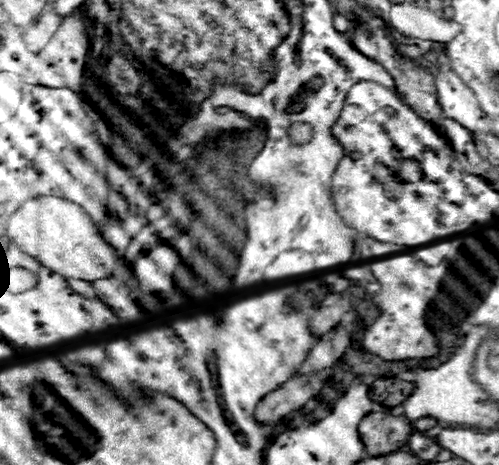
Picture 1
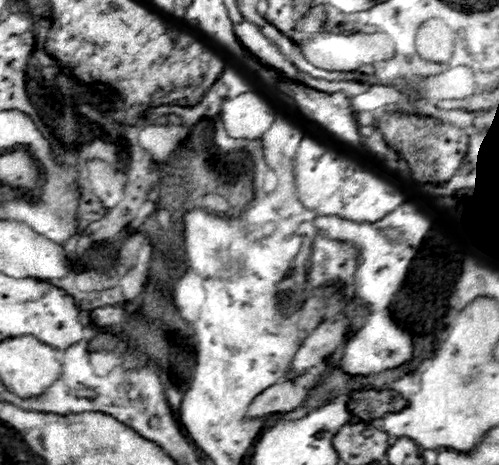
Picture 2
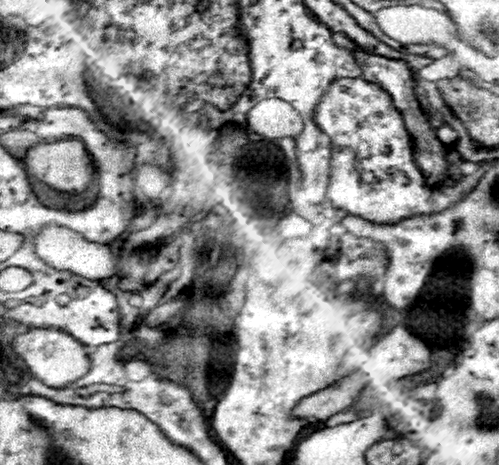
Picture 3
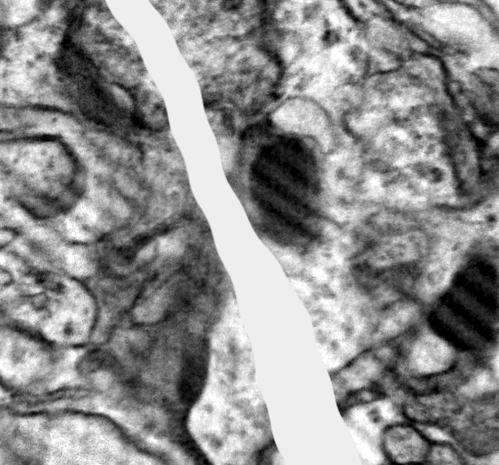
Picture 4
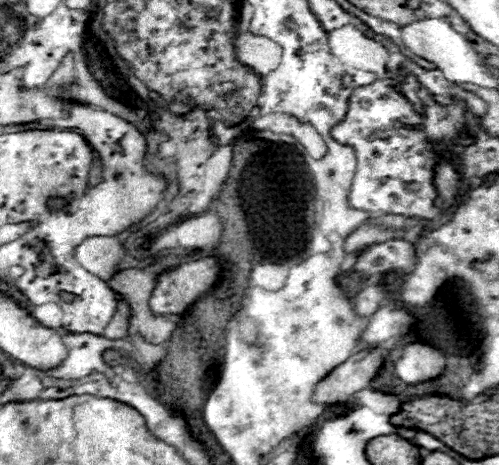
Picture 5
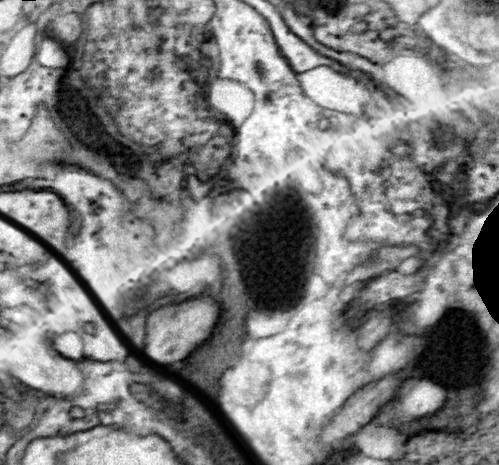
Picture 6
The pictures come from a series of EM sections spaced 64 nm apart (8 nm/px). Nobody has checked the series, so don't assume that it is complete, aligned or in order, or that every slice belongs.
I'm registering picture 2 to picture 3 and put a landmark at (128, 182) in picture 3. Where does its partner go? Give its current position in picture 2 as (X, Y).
(83, 183)

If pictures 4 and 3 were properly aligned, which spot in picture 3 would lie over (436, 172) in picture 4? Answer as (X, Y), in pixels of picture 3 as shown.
(405, 177)

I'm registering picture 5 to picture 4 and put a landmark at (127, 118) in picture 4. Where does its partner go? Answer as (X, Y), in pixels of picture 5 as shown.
(143, 110)

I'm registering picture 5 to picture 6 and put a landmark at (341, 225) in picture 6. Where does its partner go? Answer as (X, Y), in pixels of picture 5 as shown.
(348, 190)

